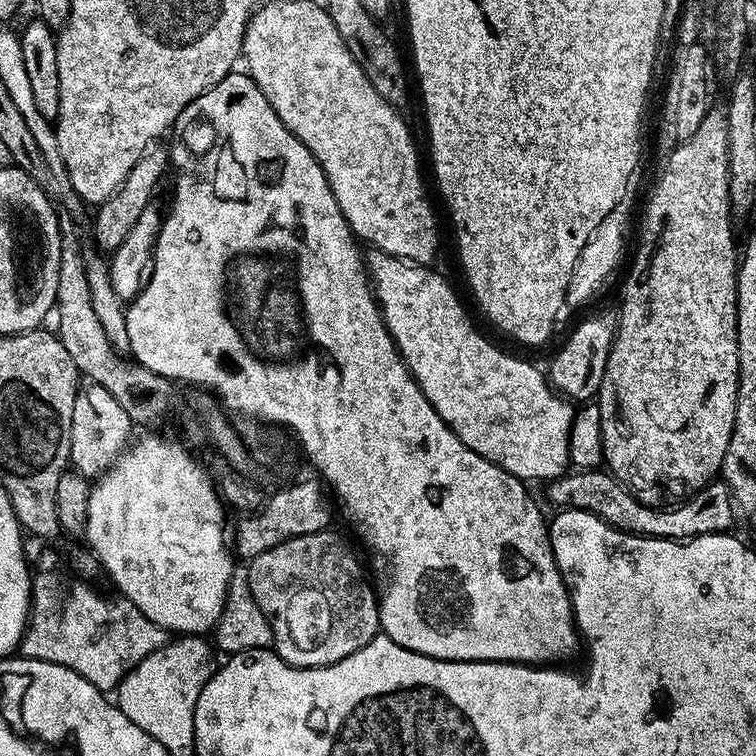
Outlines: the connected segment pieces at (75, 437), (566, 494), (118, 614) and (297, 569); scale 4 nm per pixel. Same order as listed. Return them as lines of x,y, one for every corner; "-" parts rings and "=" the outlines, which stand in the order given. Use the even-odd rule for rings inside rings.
97,386
86,388
77,391
74,418
70,418
70,464
84,477
99,478
129,447
134,425
114,395
=
575,470
569,471
567,474
560,477
558,480
553,480
551,483
547,485
548,488
548,496
553,500
554,503
560,504
556,506
563,506
568,510
575,510
577,512
592,512
596,516
602,517
607,524
612,525
614,528
619,528
622,532
632,532
635,536
658,536
661,540
679,540
681,542
694,537
694,536
715,536
717,534
724,534
729,531
728,528
732,524
732,512
734,516
734,505
732,503
732,492
729,490
728,485
724,483
723,479
716,478
712,480
711,483
705,485
704,487
698,489
696,492
691,493
683,502
677,503
680,504
677,508
651,508
651,503
645,502
643,499
635,496
626,488
623,484
621,484
615,476
609,474
607,471
601,470
602,472
575,472
=
35,573
25,634
18,642
21,657
66,666
103,692
118,688
121,678
142,658
167,643
168,634
128,599
113,597
105,599
88,584
66,597
54,573
=
325,530
318,533
302,534
300,537
290,537
280,545
274,546
273,549
266,550
265,553
249,559
246,564
250,594
254,594
254,602
258,602
262,614
266,614
266,618
270,622
274,651
293,668
325,668
328,664
343,664
362,646
369,644
381,631
377,589
372,589
368,585
367,578
360,573
360,560
352,553
351,546
338,533
332,531

